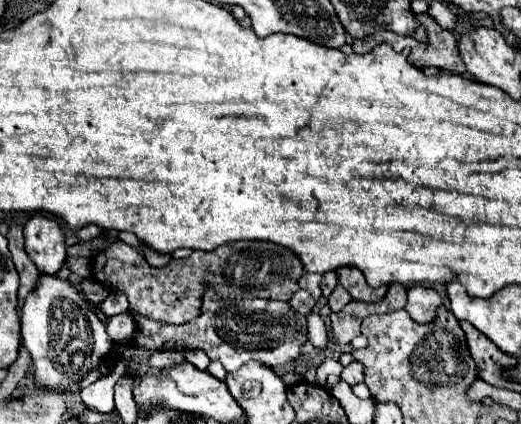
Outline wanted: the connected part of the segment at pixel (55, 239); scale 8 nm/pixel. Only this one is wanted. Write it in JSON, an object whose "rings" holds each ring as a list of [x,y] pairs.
{"rings":[[[35,215],[25,225],[25,251],[39,273],[55,275],[65,263],[65,241],[57,221]]]}

